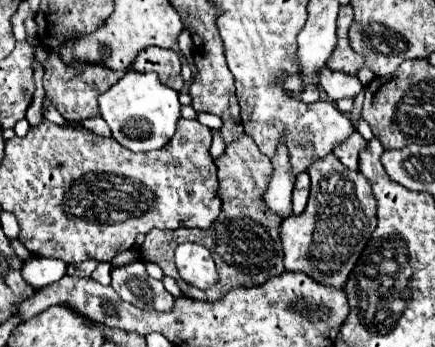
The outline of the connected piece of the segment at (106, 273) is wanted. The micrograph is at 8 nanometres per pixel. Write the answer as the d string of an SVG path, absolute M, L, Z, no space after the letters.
M100 262L91 274L91 278L99 281L101 285L109 285L109 283L111 283L111 271L112 266L109 262Z

